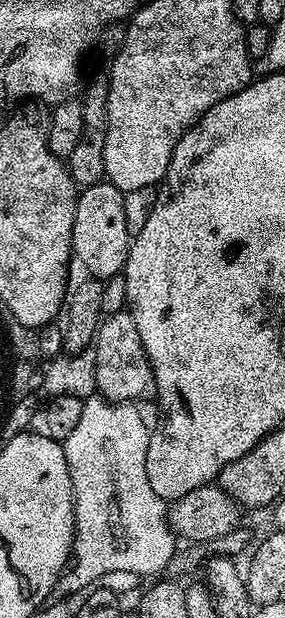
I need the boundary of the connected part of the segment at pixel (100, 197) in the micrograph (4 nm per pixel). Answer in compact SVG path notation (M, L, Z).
M107 180L83 187L76 199L72 252L75 261L81 262L93 278L107 280L121 273L128 259L130 239L126 232L125 191Z

